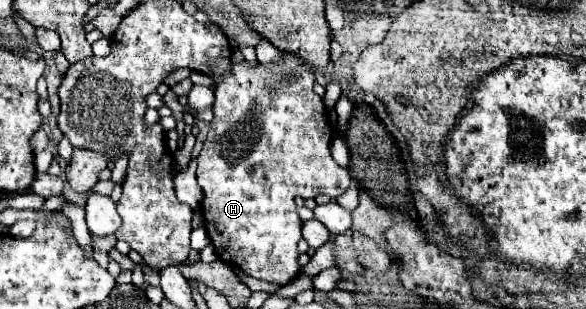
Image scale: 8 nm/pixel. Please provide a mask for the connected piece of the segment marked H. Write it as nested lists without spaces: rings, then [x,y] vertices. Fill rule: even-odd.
[[[281,53],[279,61],[273,61],[273,63],[267,63],[267,65],[263,65],[263,63],[251,65],[249,61],[233,63],[231,71],[221,75],[221,79],[213,87],[213,91],[215,91],[215,103],[213,103],[215,117],[211,121],[211,131],[209,131],[207,139],[203,141],[203,149],[201,149],[199,157],[197,157],[197,183],[203,189],[201,213],[203,213],[205,227],[209,231],[209,239],[211,239],[217,255],[225,263],[243,269],[245,273],[249,273],[255,279],[263,279],[263,281],[279,283],[279,285],[285,285],[285,283],[293,281],[299,275],[297,243],[301,241],[301,219],[295,213],[295,197],[313,197],[315,199],[319,193],[325,193],[331,199],[335,199],[349,187],[349,181],[351,181],[349,171],[339,167],[333,161],[333,157],[331,157],[329,145],[333,141],[333,125],[329,121],[329,113],[327,113],[327,107],[323,103],[323,97],[313,91],[313,85],[315,85],[315,71],[313,71],[313,67],[309,63],[305,63],[301,57],[293,55],[293,53]]]

